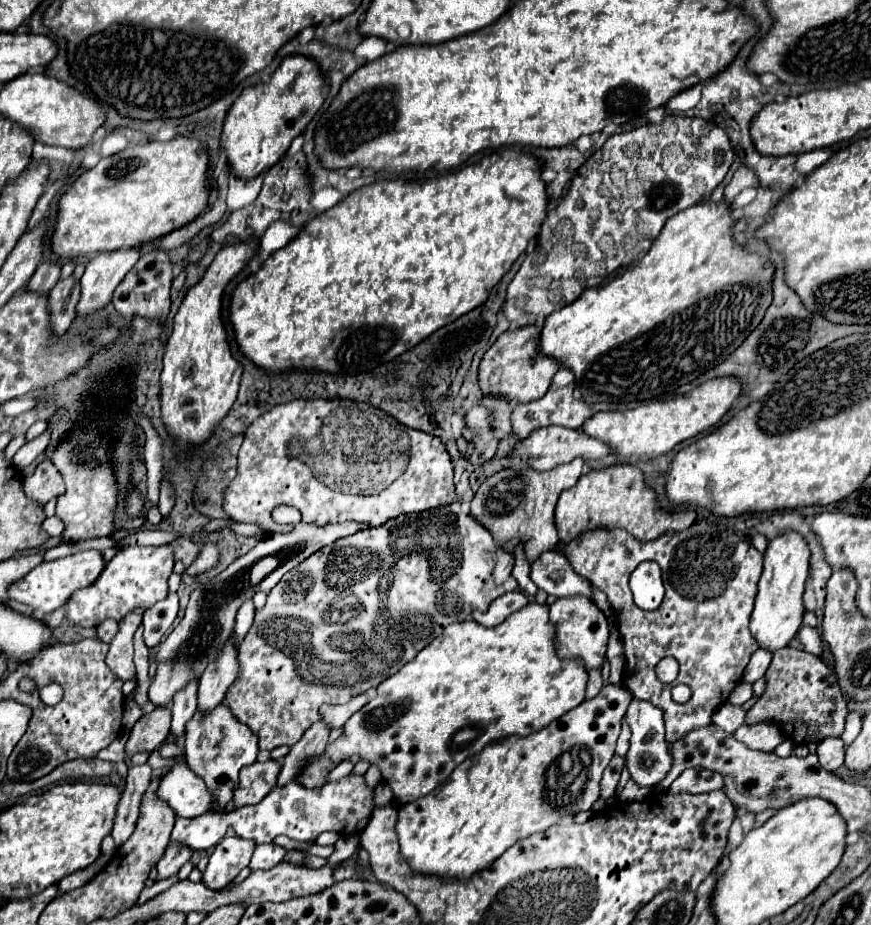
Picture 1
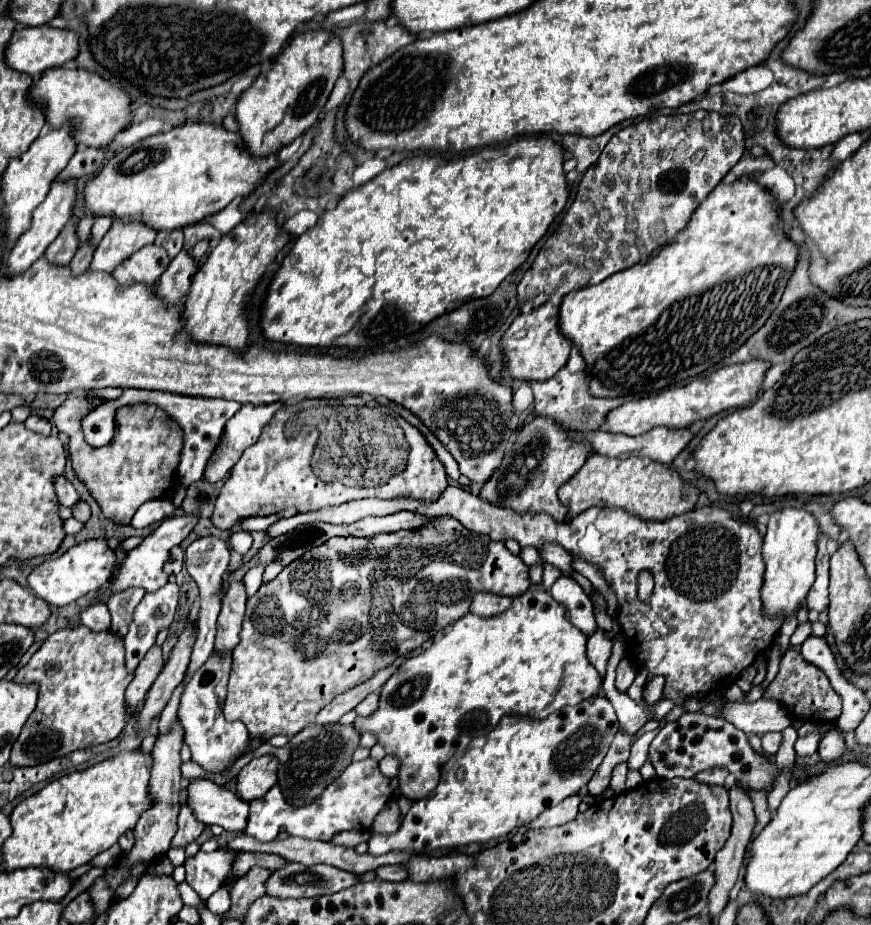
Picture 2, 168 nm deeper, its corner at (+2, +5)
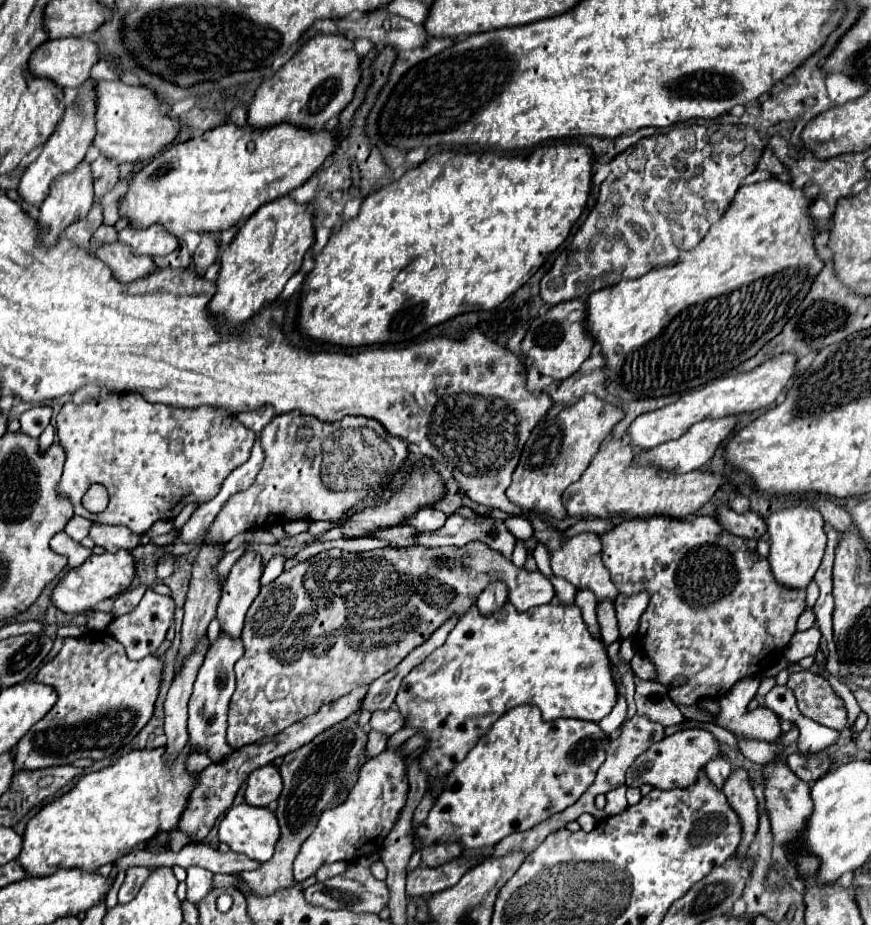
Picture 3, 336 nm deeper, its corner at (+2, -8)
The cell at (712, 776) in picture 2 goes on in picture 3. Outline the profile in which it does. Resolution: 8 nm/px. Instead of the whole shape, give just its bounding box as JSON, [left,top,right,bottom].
[705,757,731,789]

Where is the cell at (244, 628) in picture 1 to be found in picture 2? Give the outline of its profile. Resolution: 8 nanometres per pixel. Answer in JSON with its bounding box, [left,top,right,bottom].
[245,568,265,596]

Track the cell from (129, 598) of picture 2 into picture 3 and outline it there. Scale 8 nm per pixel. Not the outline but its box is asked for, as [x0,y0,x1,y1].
[109,587,145,617]

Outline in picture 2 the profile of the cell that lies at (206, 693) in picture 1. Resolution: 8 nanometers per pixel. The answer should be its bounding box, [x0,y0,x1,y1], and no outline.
[215,580,247,650]

